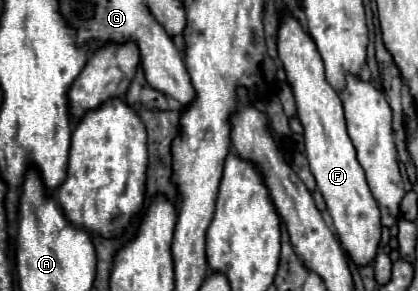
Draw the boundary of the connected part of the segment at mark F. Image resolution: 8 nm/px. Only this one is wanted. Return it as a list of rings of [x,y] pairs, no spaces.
[[[293,16],[287,18],[287,22],[283,22],[283,30],[279,30],[279,60],[293,88],[297,116],[305,128],[305,154],[317,180],[317,188],[333,218],[339,242],[355,266],[367,266],[375,260],[381,242],[379,208],[363,178],[363,170],[359,170],[359,162],[355,162],[355,148],[351,146],[351,138],[347,138],[339,94],[325,80],[325,66],[315,42]]]

